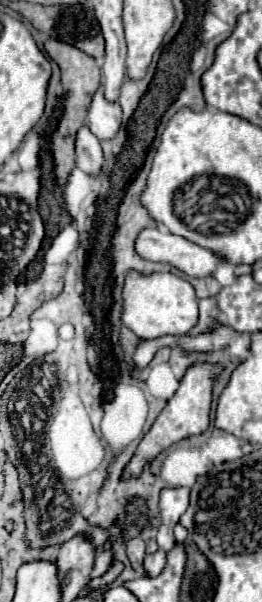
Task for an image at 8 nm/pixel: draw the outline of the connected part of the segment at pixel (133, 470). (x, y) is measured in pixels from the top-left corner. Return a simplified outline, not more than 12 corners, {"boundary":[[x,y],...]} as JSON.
{"boundary":[[218,364],[188,368],[122,472],[208,430]]}

